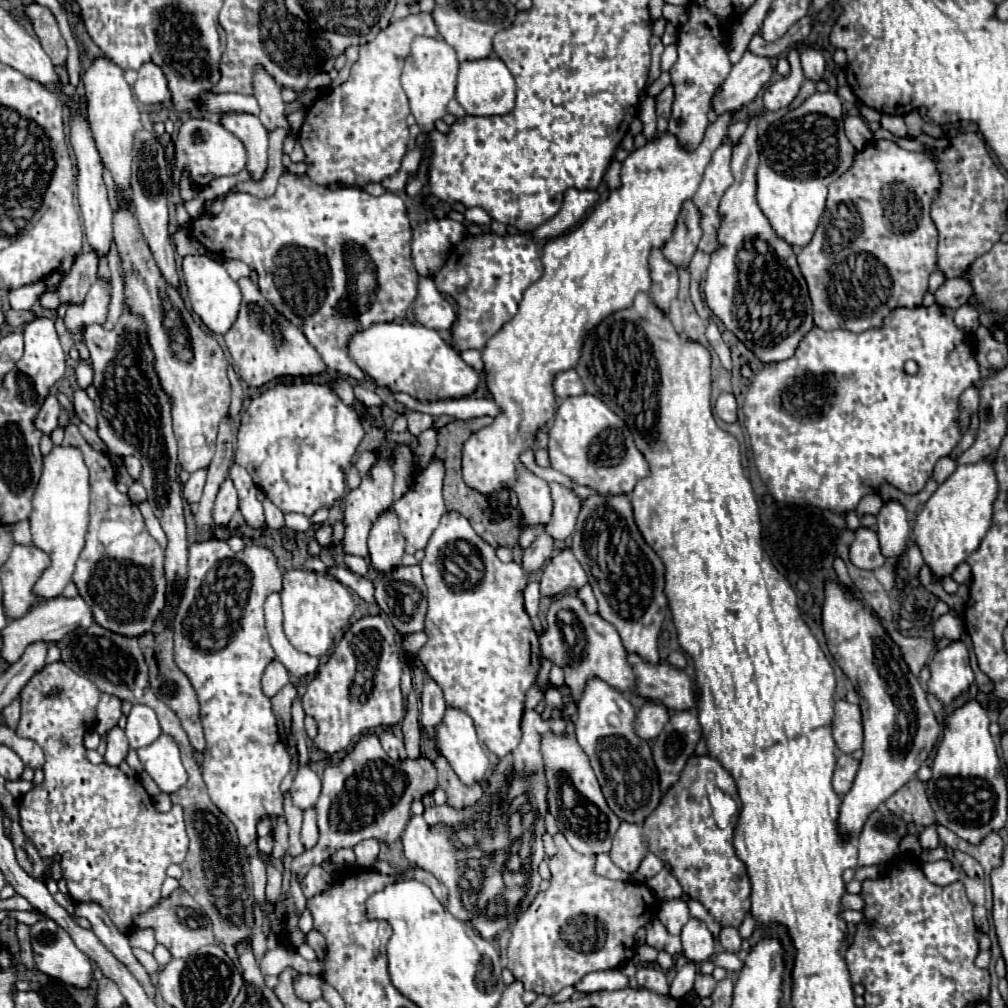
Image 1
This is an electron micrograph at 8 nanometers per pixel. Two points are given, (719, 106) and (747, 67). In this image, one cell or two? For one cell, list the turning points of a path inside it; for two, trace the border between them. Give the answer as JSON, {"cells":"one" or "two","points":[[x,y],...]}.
{"cells":"one","points":[[736,83]]}

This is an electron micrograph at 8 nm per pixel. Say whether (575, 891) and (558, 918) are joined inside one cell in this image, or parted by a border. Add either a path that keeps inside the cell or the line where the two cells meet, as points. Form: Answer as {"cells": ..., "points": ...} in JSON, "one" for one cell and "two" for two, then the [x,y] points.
{"cells":"one","points":[[564,903]]}

